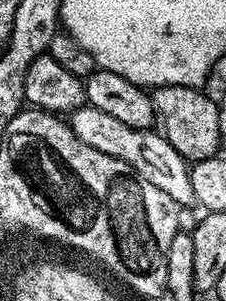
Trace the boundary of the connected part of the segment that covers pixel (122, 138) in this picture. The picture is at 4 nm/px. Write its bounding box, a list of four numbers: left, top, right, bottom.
[68,106,194,206]

